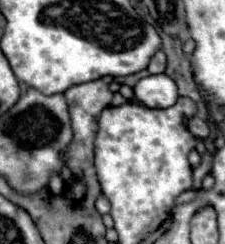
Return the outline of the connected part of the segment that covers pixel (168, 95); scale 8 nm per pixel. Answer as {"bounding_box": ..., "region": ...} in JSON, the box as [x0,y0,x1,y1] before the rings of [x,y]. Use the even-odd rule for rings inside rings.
{"bounding_box":[135,75,177,109],"region":[[[149,75],[141,79],[135,87],[135,97],[145,105],[153,109],[165,109],[171,107],[177,101],[177,85],[167,75]]]}

